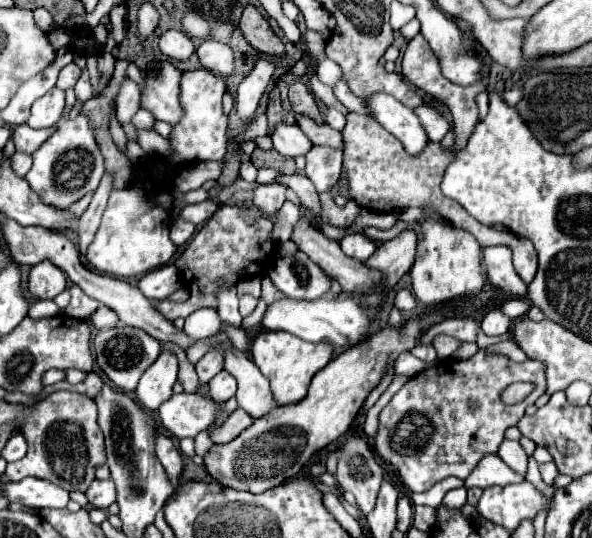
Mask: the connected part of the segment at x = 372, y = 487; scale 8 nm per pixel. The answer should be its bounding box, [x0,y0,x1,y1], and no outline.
[336,436,382,516]

